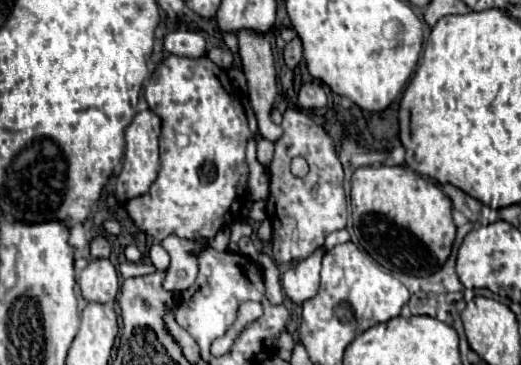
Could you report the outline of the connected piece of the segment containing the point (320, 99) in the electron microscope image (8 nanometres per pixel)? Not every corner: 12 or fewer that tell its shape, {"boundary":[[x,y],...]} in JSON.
{"boundary":[[319,81],[303,83],[297,103],[303,109],[319,109],[327,95]]}

